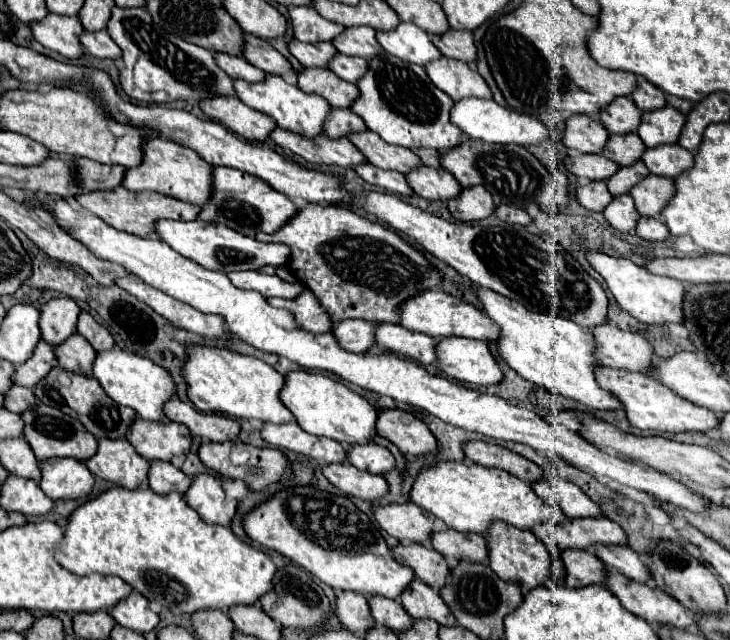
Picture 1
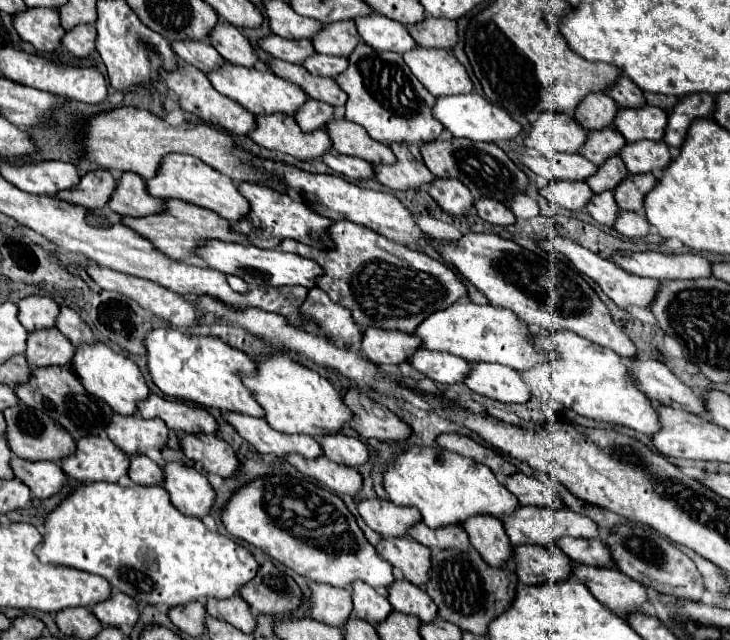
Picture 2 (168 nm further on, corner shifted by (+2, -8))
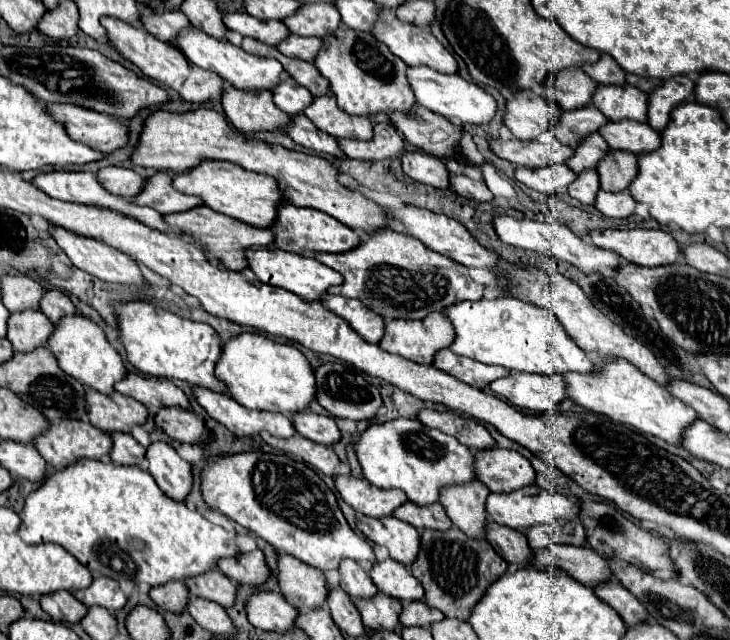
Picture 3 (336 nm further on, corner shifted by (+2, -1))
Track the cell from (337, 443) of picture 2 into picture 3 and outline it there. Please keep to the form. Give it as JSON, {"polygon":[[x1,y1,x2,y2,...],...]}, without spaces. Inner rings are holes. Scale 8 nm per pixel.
{"polygon":[[302,410,302,414,294,414,292,422,294,422,294,428,298,430,298,434,302,434,304,438,314,440,318,444,332,446,334,442,338,442,342,438,336,422,330,416]]}

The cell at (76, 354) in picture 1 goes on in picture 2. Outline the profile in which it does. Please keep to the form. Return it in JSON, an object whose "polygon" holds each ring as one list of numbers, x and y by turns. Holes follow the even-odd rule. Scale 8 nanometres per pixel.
{"polygon":[[44,329,30,333,26,359,32,367,72,367,76,347,58,333,58,329]]}

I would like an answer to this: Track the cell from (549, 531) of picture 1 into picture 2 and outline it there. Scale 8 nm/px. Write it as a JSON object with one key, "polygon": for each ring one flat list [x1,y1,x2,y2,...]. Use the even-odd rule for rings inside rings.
{"polygon":[[520,507,516,513,506,517,504,521,506,533,512,541,512,545,542,545,548,547,552,541,558,541,560,537,578,537,578,539,598,539,598,525,590,521,588,517,582,517,580,513,574,513,570,509,546,509,546,507]]}

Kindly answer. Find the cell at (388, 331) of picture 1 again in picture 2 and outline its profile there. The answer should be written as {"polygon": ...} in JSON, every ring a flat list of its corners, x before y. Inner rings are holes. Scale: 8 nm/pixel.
{"polygon":[[424,347,416,349,408,357,408,363,436,383,460,383,470,369,470,363,462,361,460,357,454,357,450,353,428,351]]}

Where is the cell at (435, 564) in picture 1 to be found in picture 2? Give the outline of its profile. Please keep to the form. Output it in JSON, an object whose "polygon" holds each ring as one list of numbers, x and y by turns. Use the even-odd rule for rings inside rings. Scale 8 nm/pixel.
{"polygon":[[400,537,394,541,384,539,376,545,376,551,392,567,400,569,410,583,424,587,430,579,430,549,420,545,418,541,408,537]]}

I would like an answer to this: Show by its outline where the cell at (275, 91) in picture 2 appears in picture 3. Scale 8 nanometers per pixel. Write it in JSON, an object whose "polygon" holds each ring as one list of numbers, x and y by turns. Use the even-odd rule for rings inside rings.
{"polygon":[[188,26,186,30,180,30,180,34,176,36,176,46,186,54,186,58,190,62,194,62,196,66,202,66,204,70,212,70,216,72,222,80,234,84,240,90,270,90,272,86,276,86,280,82,280,76,284,72,282,64,274,58,258,58,252,56,248,52,244,52,242,48,226,42,226,40,218,40,208,36,206,32]]}

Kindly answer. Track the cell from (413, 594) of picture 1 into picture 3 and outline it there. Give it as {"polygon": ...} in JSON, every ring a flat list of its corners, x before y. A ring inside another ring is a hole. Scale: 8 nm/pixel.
{"polygon":[[392,558,376,562,370,570,370,576,380,592,384,592,396,600,412,602,412,600,424,598,422,584,410,574,410,570,404,564,396,562]]}

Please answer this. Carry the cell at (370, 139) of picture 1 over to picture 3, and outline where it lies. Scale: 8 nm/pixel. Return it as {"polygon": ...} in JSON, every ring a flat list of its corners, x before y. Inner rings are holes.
{"polygon":[[332,94,314,96,314,102,304,110,304,114,314,122,316,128,324,130,334,138,358,138,358,140,372,138,370,120,354,118,340,110]]}

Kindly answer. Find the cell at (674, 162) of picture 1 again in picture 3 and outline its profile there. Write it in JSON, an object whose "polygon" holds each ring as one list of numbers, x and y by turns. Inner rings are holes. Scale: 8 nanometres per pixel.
{"polygon":[[608,122,598,134,608,142,610,148,628,150,634,154,656,150,660,134,646,122]]}

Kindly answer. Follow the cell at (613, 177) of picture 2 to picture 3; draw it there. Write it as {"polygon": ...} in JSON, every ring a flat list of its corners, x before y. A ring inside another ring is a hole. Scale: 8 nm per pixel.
{"polygon":[[590,134,590,138,586,138,586,142,582,142,582,146,574,148,574,158,570,158,570,162,564,162,564,164,570,166,570,170,574,170,578,174,586,168,596,168,598,160,602,156,606,156,608,150,610,150,610,146,604,142,604,138,600,134]]}

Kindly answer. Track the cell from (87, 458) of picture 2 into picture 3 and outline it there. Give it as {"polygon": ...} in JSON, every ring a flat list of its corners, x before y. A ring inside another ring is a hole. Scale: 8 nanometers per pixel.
{"polygon":[[66,420,66,422,56,422,50,424,46,428,46,432,38,434,34,438,34,448,40,452,40,456,54,468,64,468,72,462,76,462,78,458,94,458,94,460,108,460,108,452,110,452,110,436,102,430,98,430,96,426,92,426,90,422,82,422,82,420]]}

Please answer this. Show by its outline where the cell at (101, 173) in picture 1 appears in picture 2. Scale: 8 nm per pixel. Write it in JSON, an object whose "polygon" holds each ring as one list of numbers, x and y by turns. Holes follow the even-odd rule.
{"polygon":[[120,173,116,177,116,189,114,197,110,197,108,207,120,215,130,217,144,217,162,211,164,201,150,197,146,191,144,181,136,173]]}

